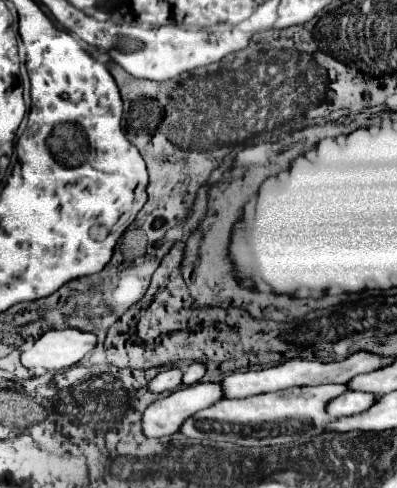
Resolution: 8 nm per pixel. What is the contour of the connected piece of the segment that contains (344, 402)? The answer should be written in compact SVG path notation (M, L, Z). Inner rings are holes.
M349 392L331 400L327 406L327 412L331 418L355 416L355 414L361 414L363 410L369 410L369 406L375 404L375 398L377 398L375 394L367 394L367 392Z

